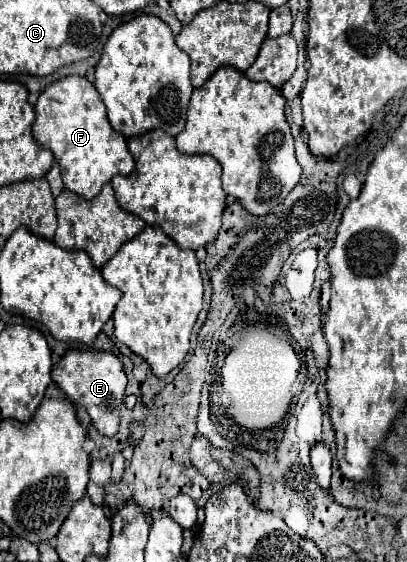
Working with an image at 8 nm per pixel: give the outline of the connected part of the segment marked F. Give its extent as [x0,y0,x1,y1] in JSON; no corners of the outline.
[34,75,134,199]

